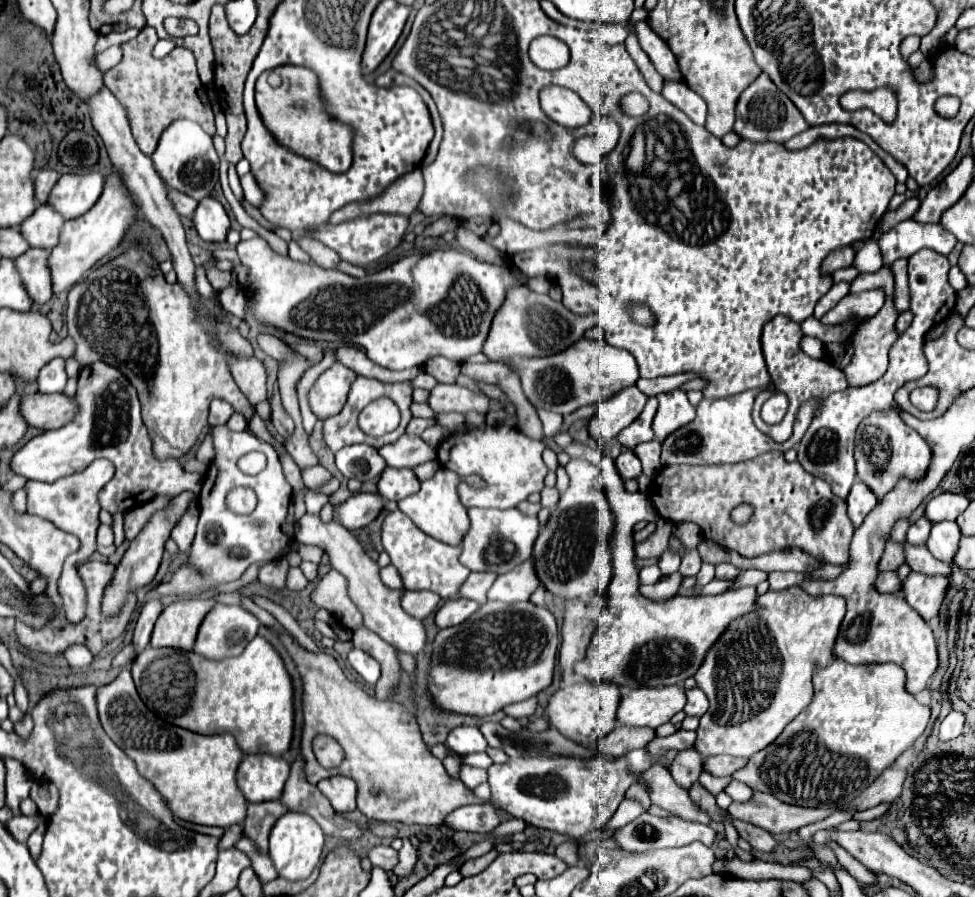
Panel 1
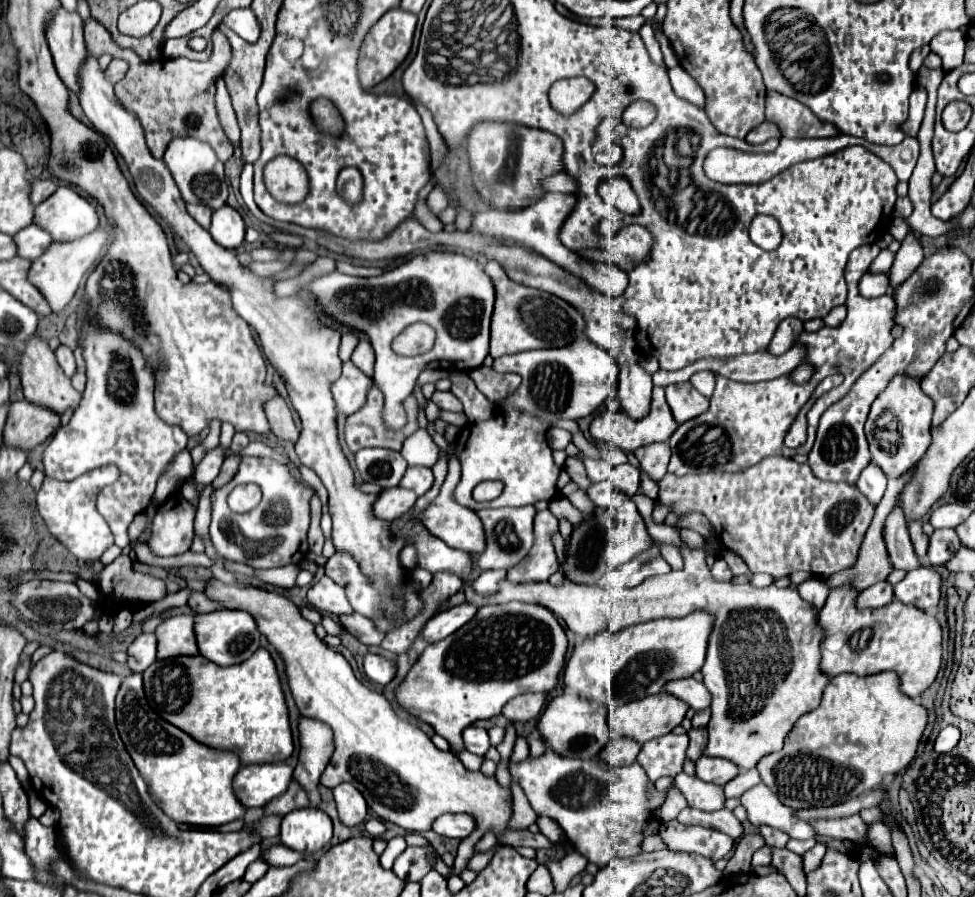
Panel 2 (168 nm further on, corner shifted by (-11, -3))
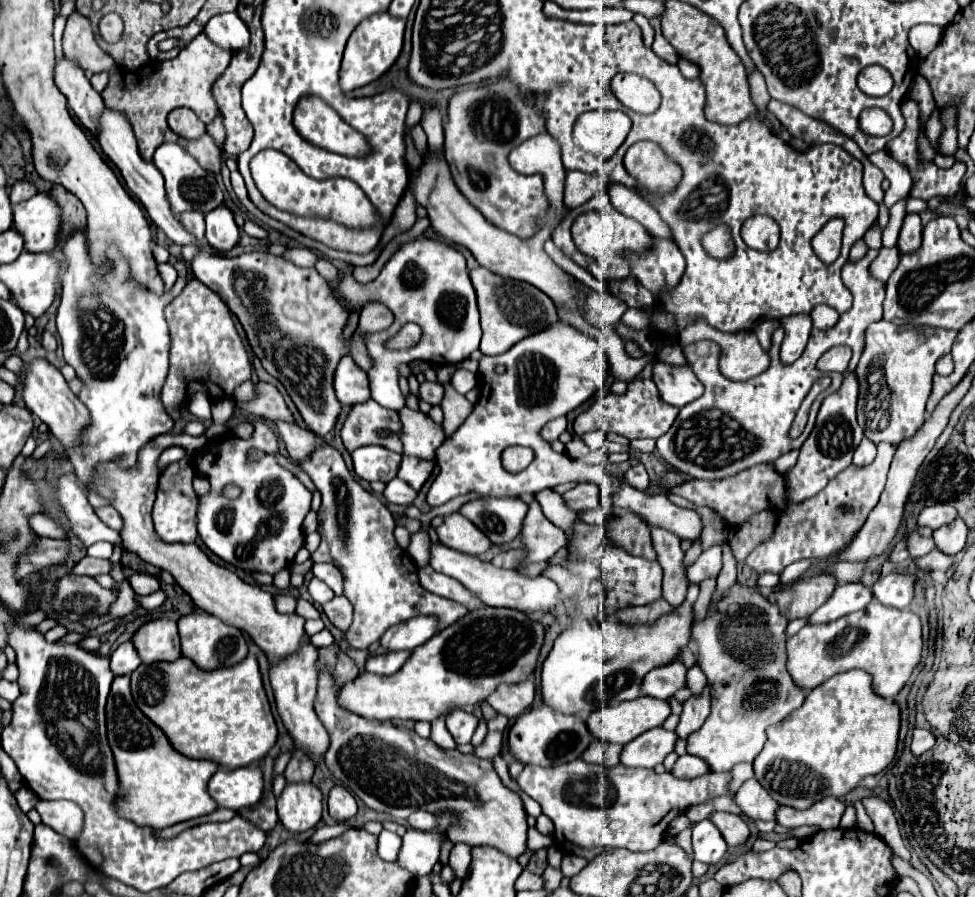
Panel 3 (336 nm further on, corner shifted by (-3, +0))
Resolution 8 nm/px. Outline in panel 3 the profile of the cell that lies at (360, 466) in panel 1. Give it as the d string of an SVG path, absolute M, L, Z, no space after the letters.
M362 446L352 452L354 470L362 480L390 482L400 468L402 456L384 446Z

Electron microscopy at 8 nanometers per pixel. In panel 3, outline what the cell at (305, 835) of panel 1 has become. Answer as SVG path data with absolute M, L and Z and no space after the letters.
M286 784L278 798L278 818L292 832L304 832L322 816L322 792L310 784Z

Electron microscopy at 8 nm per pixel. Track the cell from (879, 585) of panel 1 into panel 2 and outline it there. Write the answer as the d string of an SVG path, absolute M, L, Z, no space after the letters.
M880 581L864 591L860 591L858 595L858 607L870 607L870 609L880 609L884 605L888 605L894 595L892 595L892 585L888 581Z

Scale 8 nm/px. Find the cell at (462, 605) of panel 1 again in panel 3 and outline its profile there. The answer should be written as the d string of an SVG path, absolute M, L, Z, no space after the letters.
M416 616L412 620L400 622L384 632L380 646L386 650L414 650L416 646L428 642L438 628L438 620L432 616Z

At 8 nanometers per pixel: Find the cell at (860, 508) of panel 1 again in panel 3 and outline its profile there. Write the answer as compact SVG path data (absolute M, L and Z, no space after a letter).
M862 438L860 446L854 452L854 464L856 466L866 466L874 460L874 456L876 456L876 446L868 438Z

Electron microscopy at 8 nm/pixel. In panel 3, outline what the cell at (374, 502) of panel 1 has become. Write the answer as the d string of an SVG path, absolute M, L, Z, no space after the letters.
M394 478L394 480L390 480L390 482L386 484L384 496L386 496L386 500L392 502L392 504L404 504L404 506L410 506L410 504L414 502L414 498L418 496L418 492L416 492L410 484L406 484L404 480Z

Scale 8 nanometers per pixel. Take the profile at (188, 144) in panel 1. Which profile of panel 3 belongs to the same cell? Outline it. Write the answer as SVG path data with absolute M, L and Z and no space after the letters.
M162 144L156 150L152 162L156 164L160 174L164 176L166 196L168 196L168 202L172 202L172 212L176 212L176 216L180 216L186 210L198 210L198 212L206 214L208 210L214 210L222 204L222 190L218 188L218 182L216 182L214 174L200 168L196 164L196 160L182 146Z

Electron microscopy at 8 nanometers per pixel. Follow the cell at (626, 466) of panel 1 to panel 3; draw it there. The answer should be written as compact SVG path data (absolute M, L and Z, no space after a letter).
M576 484L572 490L564 492L562 498L566 506L576 514L600 506L600 490L596 484Z

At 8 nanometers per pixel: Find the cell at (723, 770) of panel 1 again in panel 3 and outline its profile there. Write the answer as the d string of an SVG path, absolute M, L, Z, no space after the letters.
M684 754L676 760L674 768L672 768L672 774L678 776L678 778L696 778L696 776L702 776L710 772L708 764L704 764L702 758L696 758L692 754Z

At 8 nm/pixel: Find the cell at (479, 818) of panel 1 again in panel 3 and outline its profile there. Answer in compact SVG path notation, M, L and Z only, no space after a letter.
M412 812L412 816L408 816L408 824L412 828L418 828L418 830L430 830L436 826L436 820L430 812Z

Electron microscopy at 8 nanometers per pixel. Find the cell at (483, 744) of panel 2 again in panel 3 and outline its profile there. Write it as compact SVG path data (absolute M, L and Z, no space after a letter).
M456 710L446 716L446 728L456 740L456 744L468 744L472 740L476 726L478 726L478 718L474 714Z

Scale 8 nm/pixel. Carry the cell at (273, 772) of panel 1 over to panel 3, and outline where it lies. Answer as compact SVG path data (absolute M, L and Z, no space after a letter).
M258 766L238 770L216 770L208 782L208 794L216 800L218 808L230 808L234 812L252 808L262 796L264 780Z

